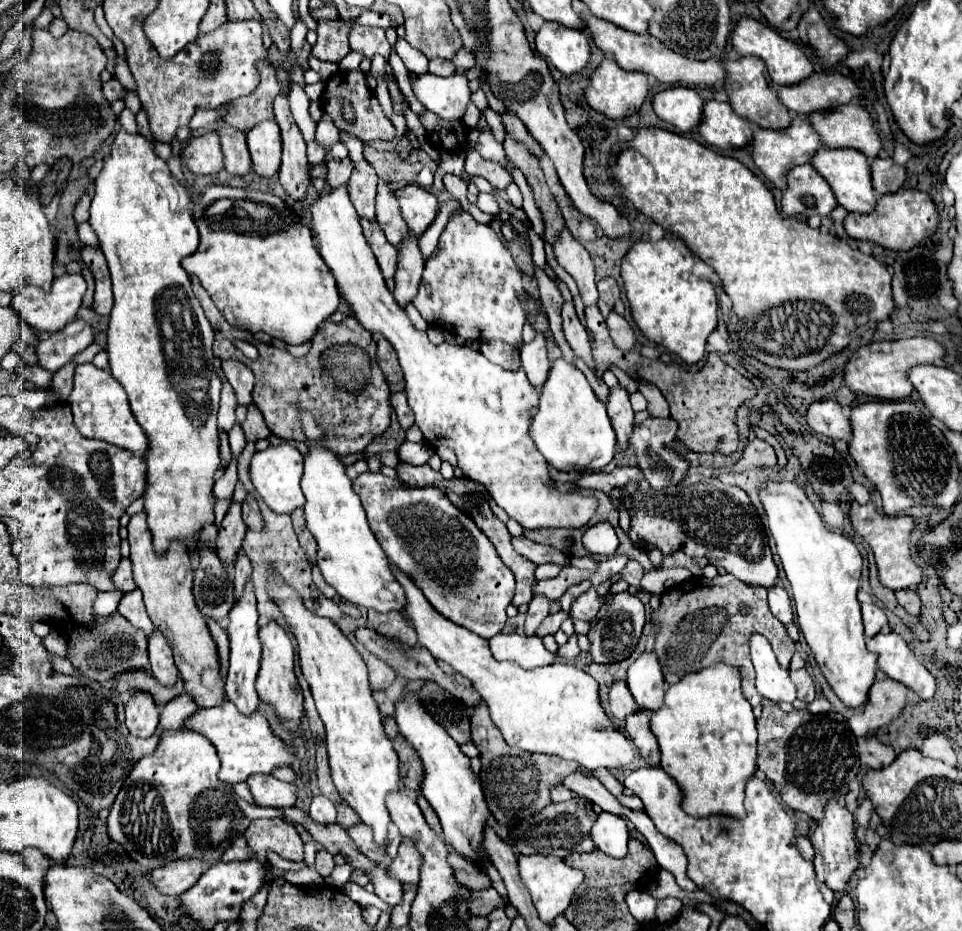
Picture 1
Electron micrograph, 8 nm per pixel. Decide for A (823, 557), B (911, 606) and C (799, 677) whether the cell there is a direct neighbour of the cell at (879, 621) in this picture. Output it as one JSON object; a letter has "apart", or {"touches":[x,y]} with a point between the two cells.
{"A":{"touches":[862,622]},"B":"apart","C":"apart"}

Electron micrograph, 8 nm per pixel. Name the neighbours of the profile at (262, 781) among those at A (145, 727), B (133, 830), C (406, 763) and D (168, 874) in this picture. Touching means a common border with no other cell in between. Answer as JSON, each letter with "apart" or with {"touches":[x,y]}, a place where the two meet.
{"A":"apart","B":{"touches":[266,806]},"C":"apart","D":"apart"}

